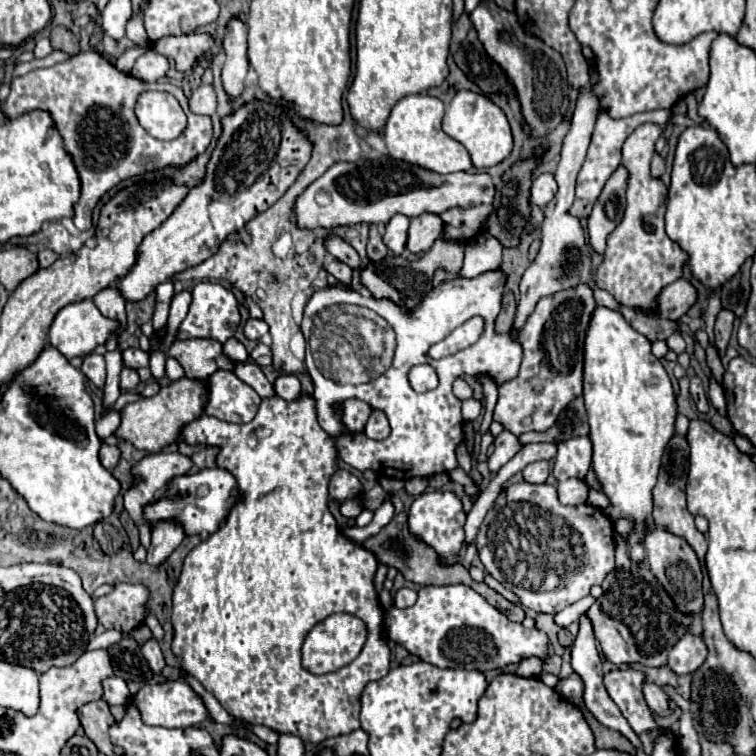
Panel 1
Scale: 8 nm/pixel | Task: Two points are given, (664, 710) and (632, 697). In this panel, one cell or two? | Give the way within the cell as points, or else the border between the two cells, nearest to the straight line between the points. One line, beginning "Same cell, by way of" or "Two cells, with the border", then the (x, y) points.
Two cells, with the border (645, 681), (642, 688), (644, 700), (646, 701), (646, 704), (650, 707), (650, 710), (653, 711)

